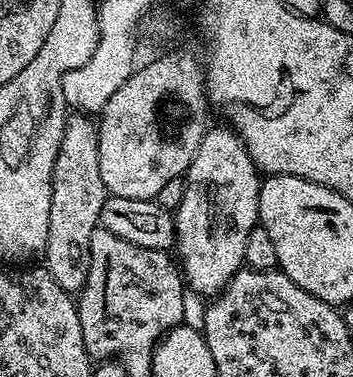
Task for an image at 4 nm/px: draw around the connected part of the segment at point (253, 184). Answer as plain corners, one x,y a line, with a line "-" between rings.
210,127
205,133
203,142
199,142
199,150
191,162
191,166
183,177
185,189
183,190
183,202
175,210
175,223
177,226
176,251
181,251
182,260
179,267
183,273
183,279
190,289
198,292
202,298
212,298
229,283
229,279
240,272
244,263
243,250
247,246
247,234
259,223
257,207
259,206
259,190
262,177
259,169
249,157
249,151
240,136
232,127

